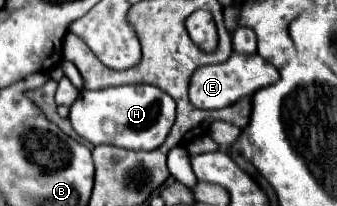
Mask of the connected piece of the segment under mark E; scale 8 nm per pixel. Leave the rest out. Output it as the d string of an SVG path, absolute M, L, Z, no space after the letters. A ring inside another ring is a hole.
M233 52L229 60L215 64L215 66L201 66L193 76L191 76L191 86L189 86L189 98L193 106L203 108L203 110L213 110L213 108L225 108L235 104L243 96L253 96L259 88L265 88L279 80L279 72L275 66L267 64L259 54L247 56Z

